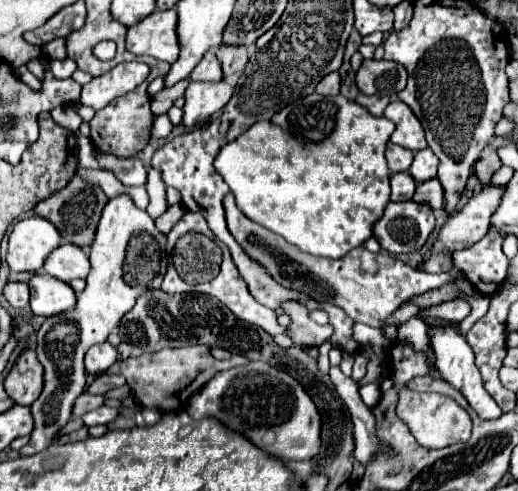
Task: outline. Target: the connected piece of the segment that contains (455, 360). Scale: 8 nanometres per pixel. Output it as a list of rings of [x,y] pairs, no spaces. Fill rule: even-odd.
[[[440,324],[438,328],[432,330],[432,346],[434,346],[434,354],[436,354],[436,370],[440,372],[440,378],[444,382],[448,382],[450,386],[454,386],[458,392],[462,392],[462,396],[468,400],[468,404],[476,410],[476,414],[480,418],[496,418],[500,416],[500,408],[494,402],[494,398],[484,390],[482,386],[482,378],[480,378],[480,370],[474,364],[474,356],[472,356],[472,348],[468,348],[468,342],[464,336],[458,334],[456,326],[448,326],[448,324]]]

